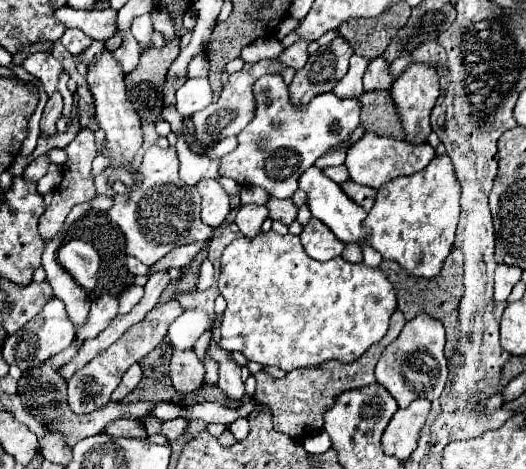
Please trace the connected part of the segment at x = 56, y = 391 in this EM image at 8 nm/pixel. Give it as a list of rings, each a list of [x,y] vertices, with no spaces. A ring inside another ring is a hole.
[[[45,361],[39,367],[23,373],[23,377],[17,381],[17,395],[25,403],[31,417],[41,421],[51,433],[63,435],[65,445],[69,449],[73,449],[77,441],[81,441],[85,437],[91,437],[95,433],[101,433],[101,429],[109,421],[115,421],[115,419],[141,419],[143,415],[151,413],[151,409],[155,407],[155,403],[149,403],[149,401],[137,401],[137,403],[127,403],[127,405],[111,401],[105,409],[93,411],[91,417],[79,417],[69,409],[69,403],[67,403],[67,379],[63,379],[61,373],[59,373],[59,367],[49,365],[49,361]]]

